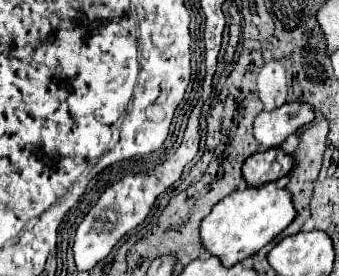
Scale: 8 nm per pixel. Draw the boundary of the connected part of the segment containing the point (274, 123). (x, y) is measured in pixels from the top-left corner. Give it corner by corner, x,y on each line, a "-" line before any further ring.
284,103
274,111
262,111
254,121
254,137
260,149
280,147
284,139
314,119
308,103

